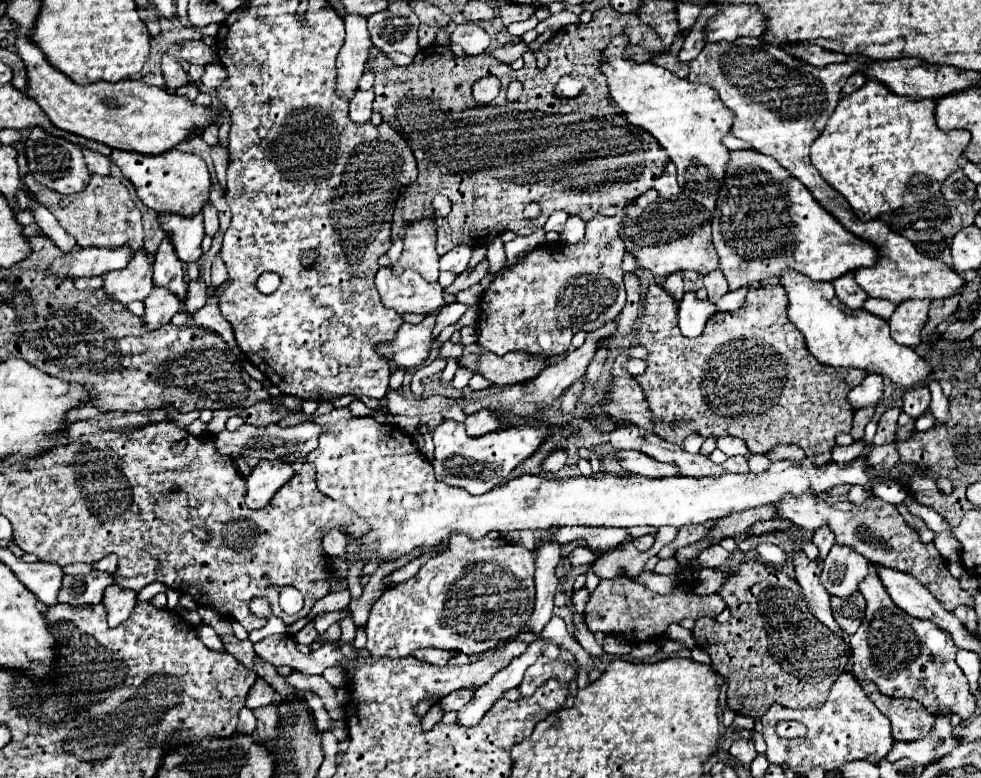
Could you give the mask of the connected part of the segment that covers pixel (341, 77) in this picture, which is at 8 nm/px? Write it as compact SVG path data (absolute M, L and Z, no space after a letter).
M349 14L343 18L347 36L345 44L339 50L337 56L337 82L335 82L335 94L339 98L351 100L357 92L357 82L363 76L365 62L369 56L371 40L367 32L367 22L359 14Z

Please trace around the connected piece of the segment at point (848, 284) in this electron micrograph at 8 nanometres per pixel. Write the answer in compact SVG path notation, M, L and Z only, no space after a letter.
M847 272L841 278L833 280L833 286L835 286L837 298L841 302L845 302L847 308L851 308L851 310L863 308L863 302L867 300L867 294L865 294L865 290L861 290L861 286L857 286L853 272Z

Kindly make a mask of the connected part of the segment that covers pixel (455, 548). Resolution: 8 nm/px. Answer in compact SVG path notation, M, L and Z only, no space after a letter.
M453 534L451 540L453 540L453 544L447 552L443 552L441 556L429 558L413 578L409 578L397 586L387 588L381 594L381 598L373 604L371 614L369 614L369 622L367 622L367 646L365 646L373 658L379 658L379 656L401 658L401 656L413 654L419 648L443 648L443 650L455 650L455 652L465 652L465 654L481 654L481 652L493 650L503 640L511 640L527 624L527 620L533 612L533 602L535 602L535 594L533 594L533 560L535 560L535 556L533 556L533 552L527 550L525 546L515 546L515 544L507 542L505 538L469 540L465 534Z

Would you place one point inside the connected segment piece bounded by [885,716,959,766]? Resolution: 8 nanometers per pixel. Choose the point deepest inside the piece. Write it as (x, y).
(941, 742)

